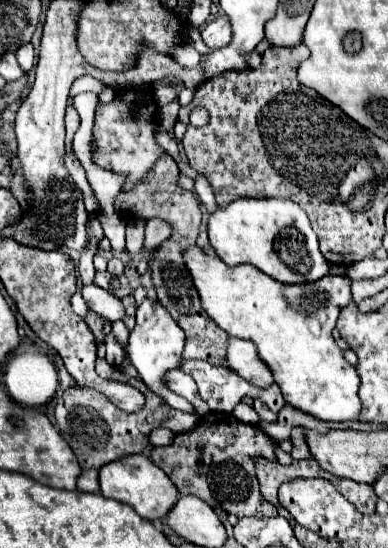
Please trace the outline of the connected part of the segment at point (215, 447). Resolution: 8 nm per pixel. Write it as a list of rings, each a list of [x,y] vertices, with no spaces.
[[[210,412],[208,418],[200,418],[198,426],[186,434],[176,434],[172,444],[168,446],[156,446],[150,452],[150,460],[166,472],[166,476],[174,482],[174,486],[180,490],[180,494],[198,494],[204,502],[208,502],[212,508],[222,508],[228,514],[234,514],[238,518],[242,516],[276,516],[276,508],[266,502],[260,494],[258,478],[256,478],[256,466],[254,458],[258,456],[268,460],[276,460],[274,442],[270,436],[266,436],[258,426],[250,426],[244,422],[238,422],[232,418],[232,414],[222,412]]]

